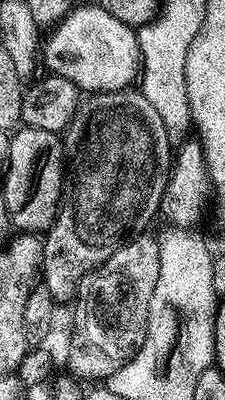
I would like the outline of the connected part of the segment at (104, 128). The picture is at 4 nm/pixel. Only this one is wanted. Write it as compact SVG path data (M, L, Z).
M139 89L98 91L81 102L62 135L66 156L64 189L60 192L56 219L43 236L42 283L56 301L71 300L86 273L114 257L129 239L147 232L152 218L161 214L174 162L174 143L172 147L168 140L168 126Z

